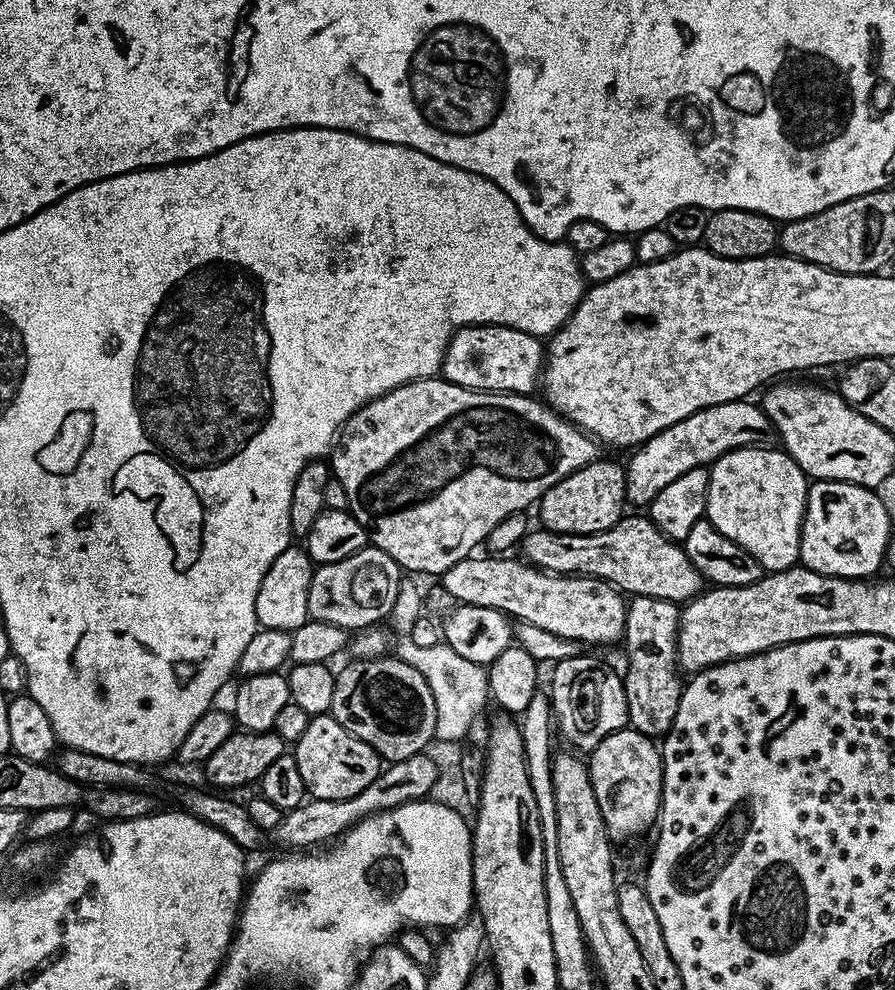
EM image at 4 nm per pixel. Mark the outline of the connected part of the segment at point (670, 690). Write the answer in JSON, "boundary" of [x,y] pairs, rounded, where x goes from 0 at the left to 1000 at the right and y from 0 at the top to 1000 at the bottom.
{"boundary":[[[706,602],[703,607],[695,622],[695,651],[703,655],[702,680],[696,680],[695,683],[702,710],[702,731],[722,744],[737,745],[751,736],[753,721],[758,721],[758,709],[762,698],[761,680],[756,678],[758,660],[755,658],[761,615],[740,604]]]}

